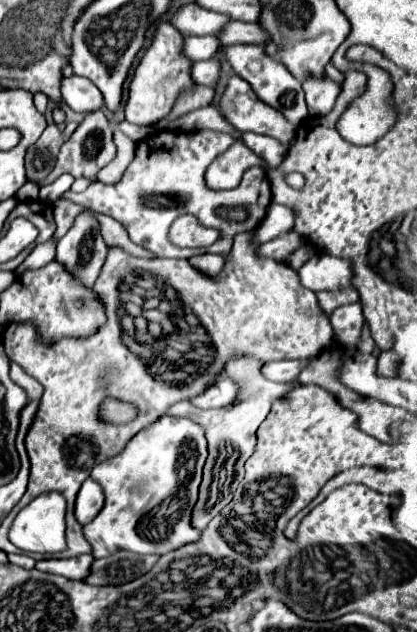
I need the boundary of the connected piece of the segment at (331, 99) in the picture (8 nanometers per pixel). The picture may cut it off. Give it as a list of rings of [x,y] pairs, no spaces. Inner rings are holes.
[[[307,79],[302,84],[309,115],[327,115],[339,95],[339,87],[329,79]]]

